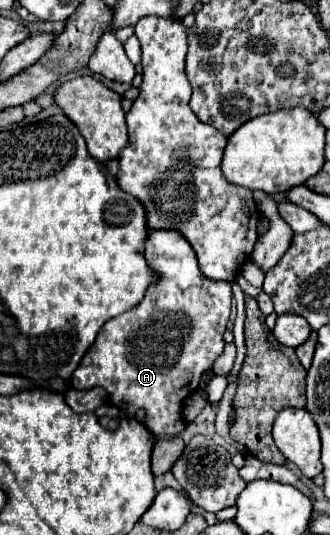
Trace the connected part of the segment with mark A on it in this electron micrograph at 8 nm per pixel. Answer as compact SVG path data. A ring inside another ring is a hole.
M152 230L146 240L144 256L152 270L156 270L156 274L160 276L158 282L146 290L140 304L104 324L96 342L86 350L80 366L74 370L70 384L78 390L102 386L110 394L110 400L118 408L126 410L132 418L138 408L144 408L148 414L144 422L148 430L158 438L168 438L184 430L184 420L180 414L182 402L198 388L202 376L222 354L222 336L230 318L232 290L228 282L210 280L200 272L196 252L192 250L190 242L182 238L182 234L176 234L176 230Z

